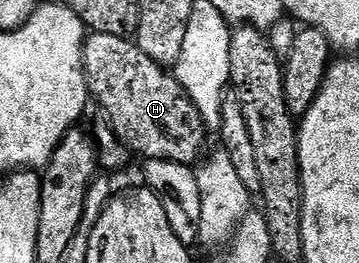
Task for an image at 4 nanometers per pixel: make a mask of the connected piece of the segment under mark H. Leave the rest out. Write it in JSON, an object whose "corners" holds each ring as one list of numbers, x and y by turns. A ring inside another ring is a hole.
{"corners":[[89,32,84,39,83,70,91,100,104,108,108,124,133,154,192,163,203,151,206,128,198,107,175,76,146,55,135,40]]}

